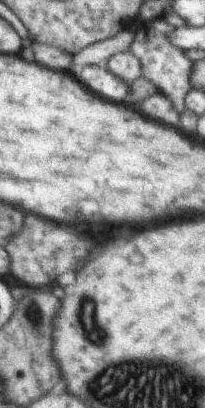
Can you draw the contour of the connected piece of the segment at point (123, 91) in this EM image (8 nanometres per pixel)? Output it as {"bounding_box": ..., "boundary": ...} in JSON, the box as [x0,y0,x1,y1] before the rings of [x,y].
{"bounding_box":[77,65,130,102],"boundary":[[[89,65],[79,68],[77,78],[89,86],[95,94],[109,98],[113,102],[129,102],[130,85],[115,76],[105,65]]]}

